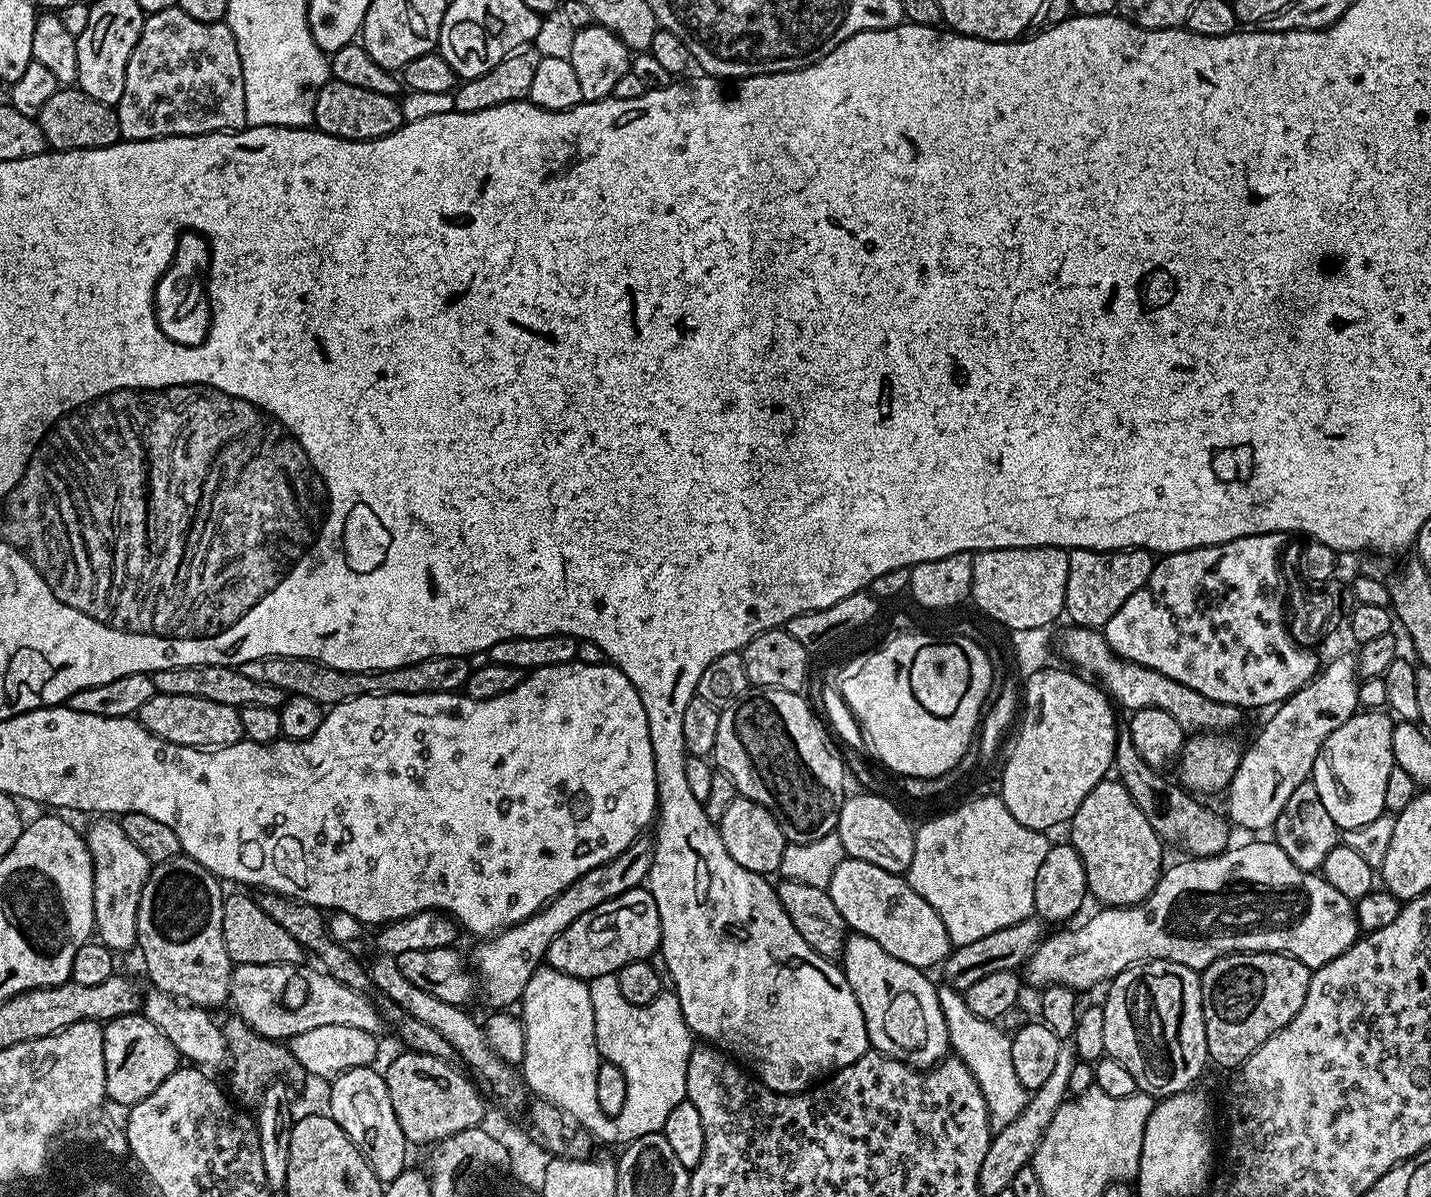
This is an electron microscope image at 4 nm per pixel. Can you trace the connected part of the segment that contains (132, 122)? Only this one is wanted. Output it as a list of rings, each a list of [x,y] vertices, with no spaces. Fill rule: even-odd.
[[[178,6],[151,13],[142,26],[140,41],[130,54],[130,62],[126,66],[126,86],[122,90],[122,98],[114,107],[118,114],[120,134],[124,140],[161,140],[167,136],[209,136],[211,132],[235,132],[243,129],[248,124],[248,119],[246,118],[246,90],[242,78],[242,58],[238,54],[234,34],[228,29],[227,23],[198,22],[198,18],[190,18],[190,14],[186,14]]]

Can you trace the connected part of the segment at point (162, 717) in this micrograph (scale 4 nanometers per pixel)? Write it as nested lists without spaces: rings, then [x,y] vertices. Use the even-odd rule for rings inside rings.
[[[157,692],[138,713],[140,725],[150,734],[166,742],[191,748],[225,748],[244,739],[240,709],[234,706],[222,706],[222,702],[210,702],[210,698],[198,698],[186,694],[162,694]]]

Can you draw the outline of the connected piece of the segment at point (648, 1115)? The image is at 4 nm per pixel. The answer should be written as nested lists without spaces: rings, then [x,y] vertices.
[[[615,975],[588,981],[588,989],[590,1002],[594,1002],[594,1030],[601,1057],[618,1066],[626,1080],[626,1102],[618,1121],[605,1129],[605,1142],[623,1146],[642,1134],[663,1132],[670,1110],[686,1099],[686,1066],[694,1047],[679,998],[675,991],[665,990],[654,1002],[634,1006],[622,998]]]

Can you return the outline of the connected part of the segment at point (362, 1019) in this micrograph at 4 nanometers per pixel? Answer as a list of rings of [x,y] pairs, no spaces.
[[[237,964],[230,978],[230,1004],[235,1015],[241,1016],[258,1034],[279,1041],[291,1041],[293,1036],[306,1034],[314,1026],[358,1026],[373,1034],[385,1027],[375,999],[367,1000],[365,993],[348,988],[319,967],[303,964],[254,966]]]

